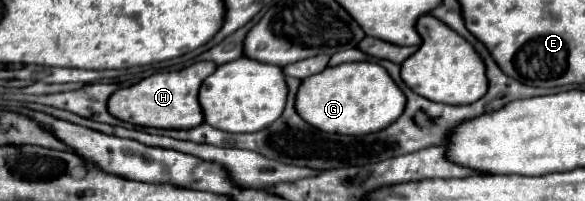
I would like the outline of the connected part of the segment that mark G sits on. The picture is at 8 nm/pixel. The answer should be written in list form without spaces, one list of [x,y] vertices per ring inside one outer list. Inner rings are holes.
[[[343,63],[327,67],[301,81],[295,95],[295,111],[315,129],[337,135],[369,135],[389,127],[405,107],[405,95],[377,63]]]

